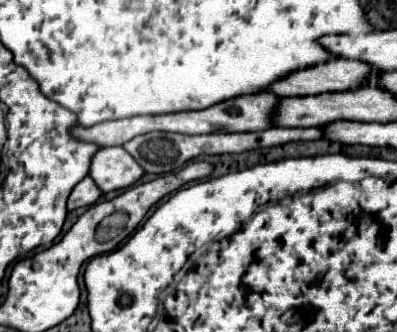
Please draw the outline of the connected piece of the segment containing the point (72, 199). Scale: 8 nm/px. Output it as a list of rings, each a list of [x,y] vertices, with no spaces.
[[[85,176],[71,192],[69,196],[69,202],[67,202],[67,208],[69,210],[75,210],[75,208],[83,208],[83,206],[91,206],[99,200],[101,196],[101,190],[97,188],[97,184],[91,180],[91,176]]]

